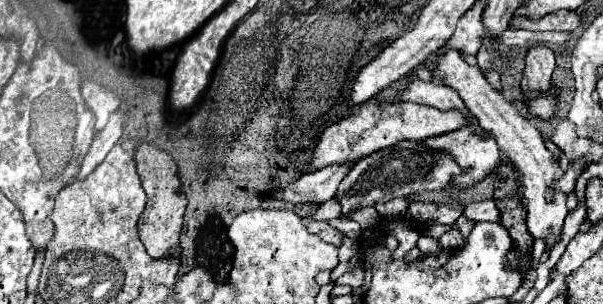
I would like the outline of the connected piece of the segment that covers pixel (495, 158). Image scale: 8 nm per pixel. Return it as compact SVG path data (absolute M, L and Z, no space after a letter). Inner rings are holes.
M468 125L468 129L458 129L456 133L446 133L444 137L432 137L432 141L424 141L424 145L448 151L460 167L468 169L456 177L452 185L454 191L480 183L500 163L500 149L492 133L474 125Z

